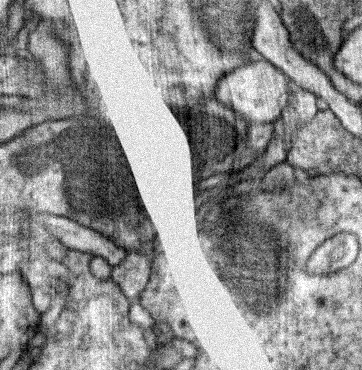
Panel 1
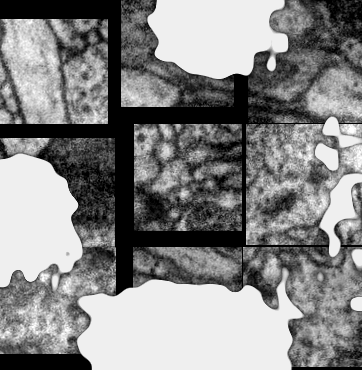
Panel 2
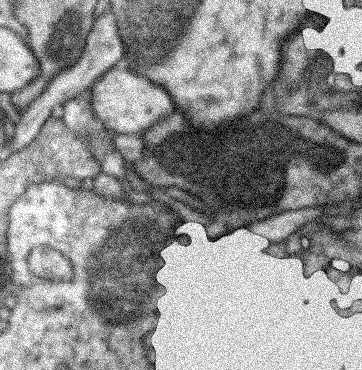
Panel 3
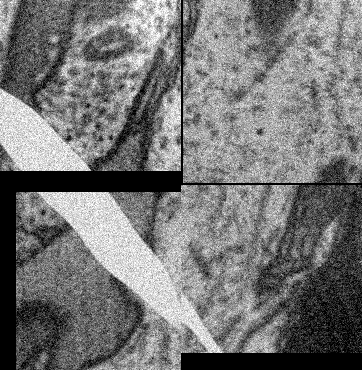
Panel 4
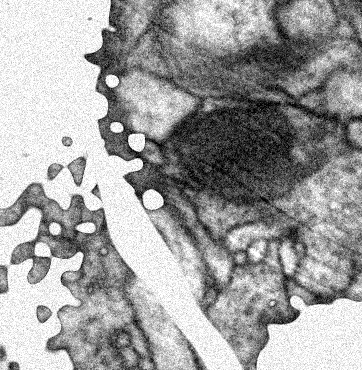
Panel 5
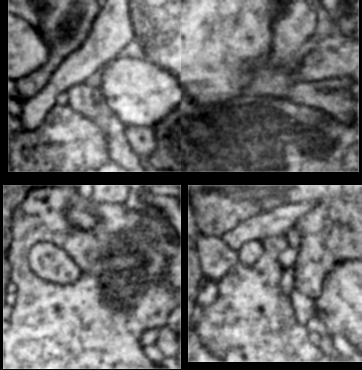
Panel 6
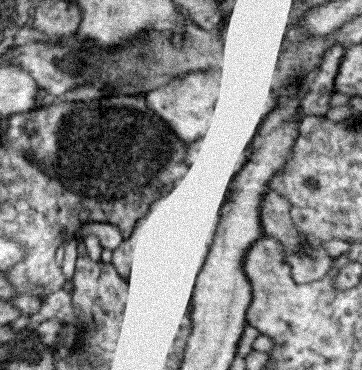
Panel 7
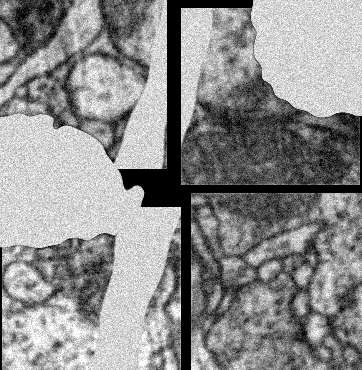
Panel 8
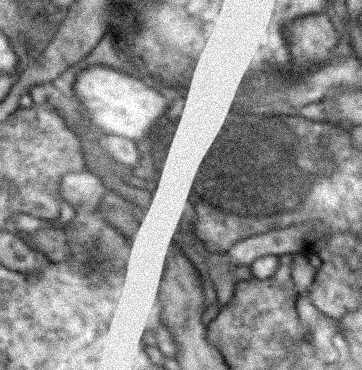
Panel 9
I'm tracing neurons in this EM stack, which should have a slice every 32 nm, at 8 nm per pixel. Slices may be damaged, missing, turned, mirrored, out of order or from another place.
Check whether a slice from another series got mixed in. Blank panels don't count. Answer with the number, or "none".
4

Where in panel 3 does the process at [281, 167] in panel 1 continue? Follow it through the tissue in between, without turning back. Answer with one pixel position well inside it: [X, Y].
[104, 185]

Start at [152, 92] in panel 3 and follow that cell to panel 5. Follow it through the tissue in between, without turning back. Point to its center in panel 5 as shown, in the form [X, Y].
[151, 108]

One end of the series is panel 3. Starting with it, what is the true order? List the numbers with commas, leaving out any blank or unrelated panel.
3, 1, 6, 8, 9, 5, 7, 2

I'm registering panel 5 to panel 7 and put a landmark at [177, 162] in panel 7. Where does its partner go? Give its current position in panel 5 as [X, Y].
[174, 164]

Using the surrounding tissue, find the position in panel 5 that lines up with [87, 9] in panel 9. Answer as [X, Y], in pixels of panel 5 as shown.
[129, 7]

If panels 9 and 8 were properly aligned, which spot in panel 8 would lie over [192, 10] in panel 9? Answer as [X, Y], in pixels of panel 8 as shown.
[233, 28]

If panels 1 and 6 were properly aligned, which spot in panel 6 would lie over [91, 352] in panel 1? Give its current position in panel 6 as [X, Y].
[258, 335]

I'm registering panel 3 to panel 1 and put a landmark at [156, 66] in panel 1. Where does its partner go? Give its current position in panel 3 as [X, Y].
[230, 77]

